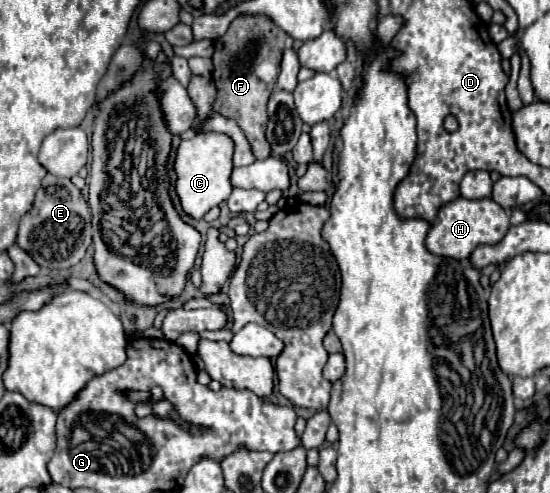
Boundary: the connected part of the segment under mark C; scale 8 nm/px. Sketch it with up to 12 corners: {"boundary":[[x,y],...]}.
{"boundary":[[232,140],[180,142],[174,160],[182,210],[200,220],[230,196]]}

